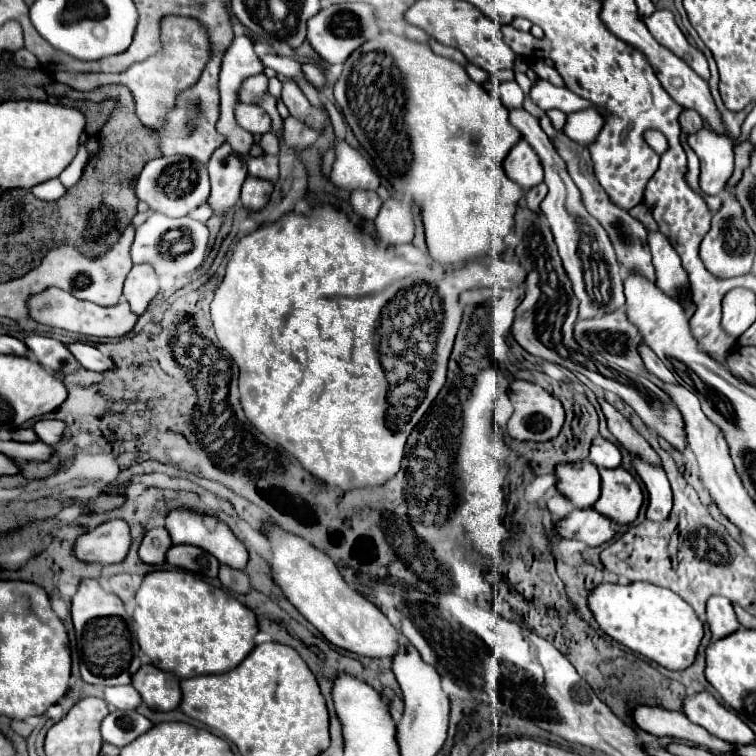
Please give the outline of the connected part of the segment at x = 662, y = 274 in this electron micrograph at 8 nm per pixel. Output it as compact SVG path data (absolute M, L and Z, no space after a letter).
M647 231L649 249L653 253L653 265L657 281L655 285L665 291L671 299L675 299L687 315L693 313L693 303L689 299L689 277L681 265L677 251L671 247L671 241L661 231Z

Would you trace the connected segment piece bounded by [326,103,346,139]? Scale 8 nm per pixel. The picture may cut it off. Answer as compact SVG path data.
M332 103L327 104L326 110L329 114L329 118L332 120L331 124L333 126L336 137L339 139L344 139L346 124L344 123L343 117Z

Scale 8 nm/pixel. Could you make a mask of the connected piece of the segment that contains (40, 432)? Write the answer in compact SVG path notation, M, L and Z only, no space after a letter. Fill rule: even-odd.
M41 419L41 421L37 421L33 425L33 431L37 431L37 439L41 439L47 445L53 445L55 441L59 441L63 429L65 429L65 423L63 421L47 421L47 419Z

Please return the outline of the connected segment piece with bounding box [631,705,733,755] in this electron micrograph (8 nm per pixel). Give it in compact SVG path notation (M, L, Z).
M637 705L635 709L631 709L631 719L639 729L655 737L671 737L679 741L689 741L691 745L701 745L721 755L725 753L731 755L731 749L733 749L731 743L709 735L703 727L685 719L685 715L681 715L679 711L669 711L669 709L651 707L651 705Z

